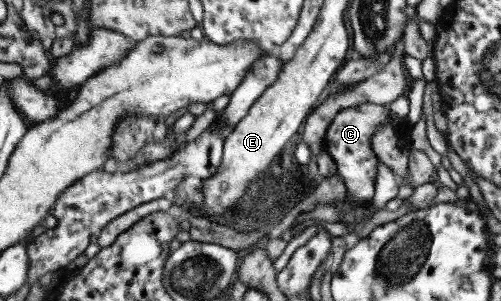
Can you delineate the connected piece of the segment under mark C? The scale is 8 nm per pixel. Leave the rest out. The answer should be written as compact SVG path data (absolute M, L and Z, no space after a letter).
M362 103L340 111L330 123L324 137L324 150L334 159L336 174L346 185L348 204L368 204L374 198L376 175L378 175L378 156L374 153L371 140L394 114L385 106L376 103Z

